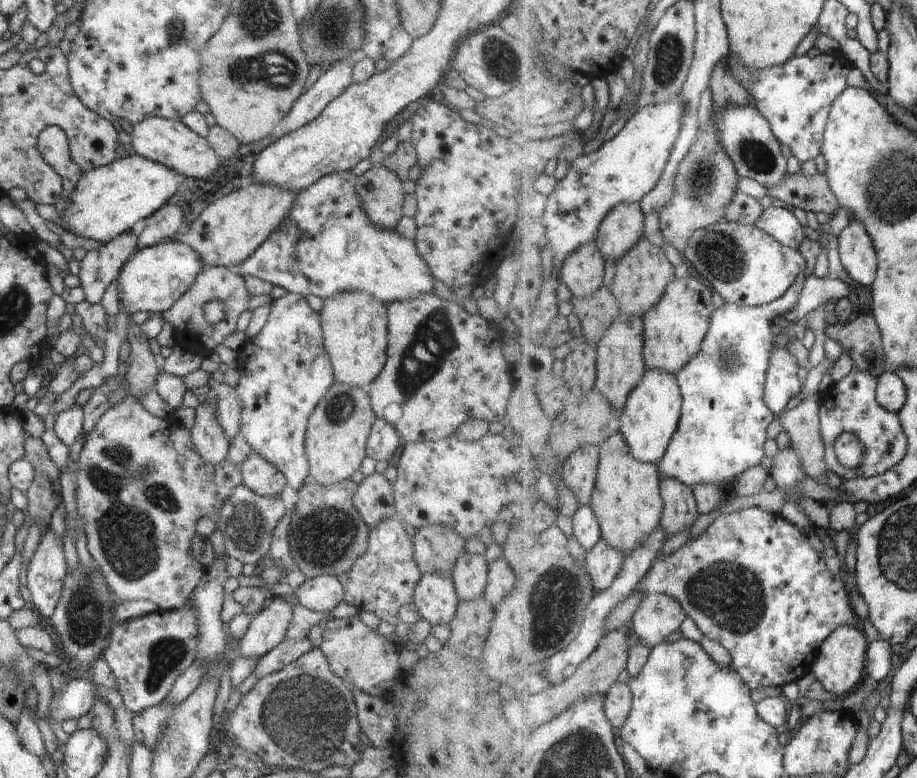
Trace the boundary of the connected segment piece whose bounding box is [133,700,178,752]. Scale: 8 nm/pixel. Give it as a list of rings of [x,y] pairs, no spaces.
[[[162,700],[160,704],[134,715],[133,730],[136,742],[140,742],[140,746],[148,748],[148,752],[156,752],[164,738],[166,728],[170,726],[168,722],[172,720],[172,714],[176,708],[178,708],[178,704],[170,704],[170,702]]]

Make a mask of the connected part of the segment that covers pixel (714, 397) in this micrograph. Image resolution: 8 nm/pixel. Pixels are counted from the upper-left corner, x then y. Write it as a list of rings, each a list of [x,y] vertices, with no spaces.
[[[798,276],[796,284],[780,300],[772,304],[750,307],[736,303],[725,303],[714,312],[710,320],[710,330],[706,334],[702,350],[692,358],[692,362],[676,374],[681,384],[684,405],[682,422],[664,459],[660,461],[661,478],[676,478],[690,487],[696,484],[720,484],[724,486],[732,478],[740,477],[749,468],[764,462],[768,428],[777,417],[766,404],[767,379],[775,347],[772,323],[787,317],[800,302],[809,277]]]

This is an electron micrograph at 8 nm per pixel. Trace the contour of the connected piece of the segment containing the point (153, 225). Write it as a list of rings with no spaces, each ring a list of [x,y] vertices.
[[[166,203],[148,218],[148,224],[138,234],[138,249],[158,244],[185,231],[184,213],[180,206]]]

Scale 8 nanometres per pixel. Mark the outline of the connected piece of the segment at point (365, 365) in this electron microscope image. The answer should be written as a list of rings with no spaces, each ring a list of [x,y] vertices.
[[[336,292],[332,298],[323,300],[322,310],[318,312],[323,334],[323,343],[326,352],[331,360],[334,378],[348,386],[358,386],[364,389],[374,378],[380,374],[380,370],[386,362],[388,322],[387,306],[378,302],[374,296],[366,292]]]

